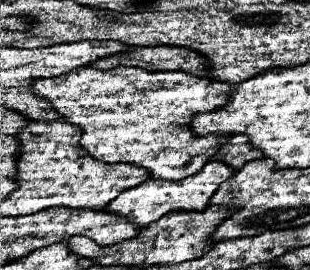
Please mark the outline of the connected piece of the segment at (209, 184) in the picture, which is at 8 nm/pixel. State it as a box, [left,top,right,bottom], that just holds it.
[103,160,235,228]

